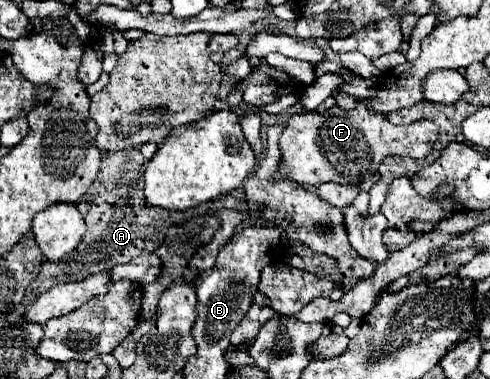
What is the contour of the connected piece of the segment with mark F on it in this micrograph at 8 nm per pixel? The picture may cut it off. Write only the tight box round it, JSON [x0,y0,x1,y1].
[278,102,438,188]

